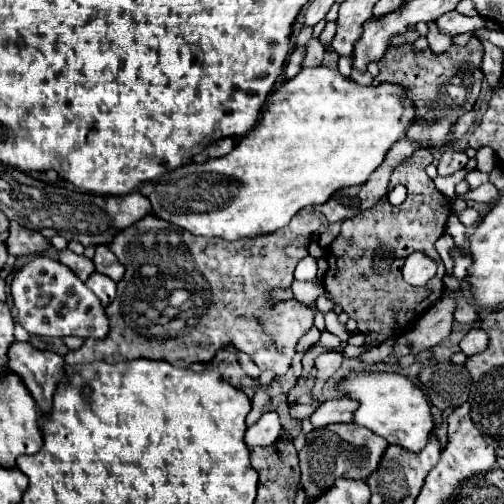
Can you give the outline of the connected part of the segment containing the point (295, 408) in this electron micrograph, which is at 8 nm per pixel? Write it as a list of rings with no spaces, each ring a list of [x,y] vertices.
[[[290,403],[290,417],[294,419],[304,419],[314,413],[314,405],[300,405],[300,403]]]

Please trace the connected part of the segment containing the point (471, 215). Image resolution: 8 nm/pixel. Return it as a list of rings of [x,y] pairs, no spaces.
[[[468,207],[466,211],[462,211],[462,213],[458,215],[458,219],[460,219],[460,223],[462,223],[468,231],[472,231],[472,229],[478,225],[478,221],[480,221],[478,211],[476,211],[476,209],[472,209],[472,207]]]

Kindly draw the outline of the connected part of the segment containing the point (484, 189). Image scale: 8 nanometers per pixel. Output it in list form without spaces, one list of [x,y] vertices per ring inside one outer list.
[[[484,183],[478,189],[472,189],[472,191],[460,197],[470,199],[470,201],[478,201],[478,203],[494,203],[500,197],[500,191],[492,183]]]

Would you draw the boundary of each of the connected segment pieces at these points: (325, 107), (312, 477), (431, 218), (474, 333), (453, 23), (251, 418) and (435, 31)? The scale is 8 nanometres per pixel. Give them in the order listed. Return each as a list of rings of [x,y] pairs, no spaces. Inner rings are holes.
[[[326,65],[306,67],[268,95],[258,123],[228,155],[208,159],[206,163],[188,163],[170,171],[158,179],[148,199],[156,217],[176,223],[192,235],[236,241],[240,237],[272,233],[288,225],[300,209],[328,201],[328,197],[342,187],[368,181],[368,175],[380,167],[390,147],[412,127],[414,115],[416,103],[412,103],[404,87],[396,83],[366,87],[344,77],[338,69]]]
[[[340,423],[340,425],[326,425],[322,429],[314,429],[312,433],[306,435],[306,445],[298,453],[306,497],[308,499],[318,497],[328,487],[332,487],[334,479],[338,477],[368,479],[368,475],[378,467],[384,447],[388,447],[388,441],[384,437],[356,423]]]
[[[418,149],[408,161],[400,163],[396,167],[396,171],[392,173],[390,179],[390,189],[394,189],[398,183],[402,183],[408,189],[408,197],[402,205],[394,207],[388,203],[388,197],[380,199],[380,203],[376,203],[376,207],[346,219],[342,223],[342,231],[340,235],[332,241],[330,245],[330,253],[328,253],[328,271],[324,277],[324,289],[332,295],[332,301],[342,305],[342,309],[348,313],[348,317],[356,319],[358,329],[362,333],[366,333],[366,343],[382,343],[384,339],[388,339],[390,335],[398,335],[400,331],[404,331],[404,327],[408,327],[408,323],[412,323],[412,319],[416,319],[416,315],[422,315],[428,307],[432,307],[432,303],[436,303],[442,293],[444,293],[444,265],[440,255],[434,249],[434,243],[440,235],[444,235],[446,231],[446,221],[452,213],[452,201],[446,199],[434,185],[434,181],[426,175],[426,165],[430,163],[430,151],[428,149]],[[412,251],[422,251],[426,255],[430,255],[436,263],[438,263],[438,273],[432,277],[432,281],[428,281],[428,285],[424,287],[414,287],[410,283],[406,283],[402,279],[402,263],[406,261],[406,257]]]
[[[472,327],[472,329],[464,335],[464,339],[460,341],[460,349],[462,349],[468,357],[484,351],[486,347],[488,347],[488,335],[486,335],[482,329],[478,329],[478,327]]]
[[[450,11],[446,15],[442,15],[438,21],[438,27],[450,35],[458,35],[458,33],[466,33],[466,31],[474,31],[478,27],[484,27],[484,17],[474,15],[474,17],[466,17],[458,11]]]
[[[258,389],[256,395],[254,395],[254,399],[252,399],[252,409],[250,409],[248,417],[246,417],[246,425],[254,425],[270,409],[272,409],[270,395],[264,389]]]
[[[429,22],[427,42],[434,53],[442,53],[451,46],[451,36],[442,33],[435,22]]]

